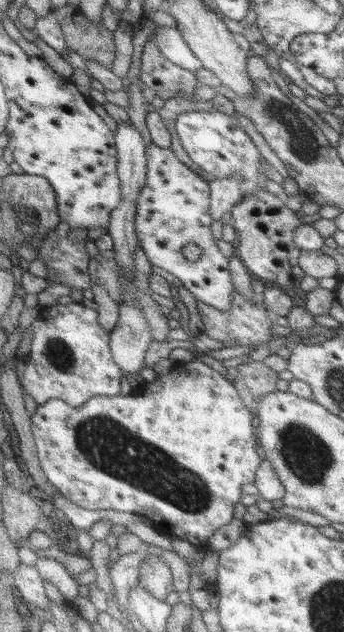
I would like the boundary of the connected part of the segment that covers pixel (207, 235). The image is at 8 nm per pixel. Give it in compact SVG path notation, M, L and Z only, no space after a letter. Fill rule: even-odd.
M154 144L145 147L146 181L136 199L134 211L134 232L138 246L143 250L145 257L152 266L158 266L178 278L182 287L188 290L196 301L218 311L226 311L232 301L232 282L228 270L228 259L222 256L210 232L212 217L210 217L209 189L196 174L184 164L178 162L170 149L158 148ZM185 244L195 244L200 248L200 258L196 261L187 261L180 248Z

